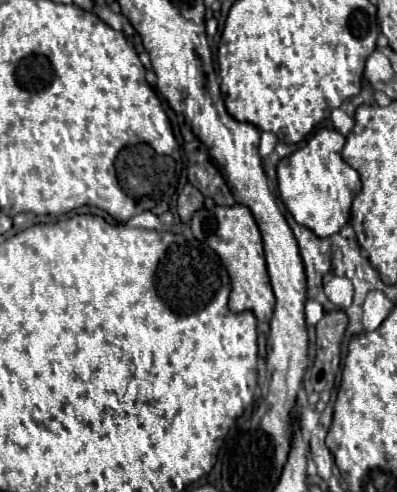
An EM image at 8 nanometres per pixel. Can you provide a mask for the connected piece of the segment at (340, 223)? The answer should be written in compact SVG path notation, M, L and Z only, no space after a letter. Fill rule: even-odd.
M324 127L304 147L278 163L278 189L284 205L300 225L312 229L318 237L330 237L350 221L350 205L362 189L360 175L340 155L344 141L342 133Z

